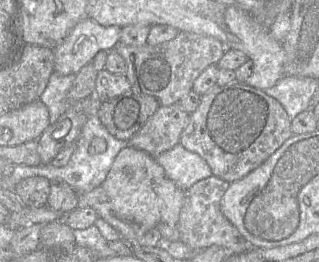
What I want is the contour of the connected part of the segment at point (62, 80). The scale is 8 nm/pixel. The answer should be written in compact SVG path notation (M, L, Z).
M53 72L50 76L47 86L39 99L48 108L50 124L55 123L72 102L77 102L68 99L68 92L74 80L74 74L61 75Z

